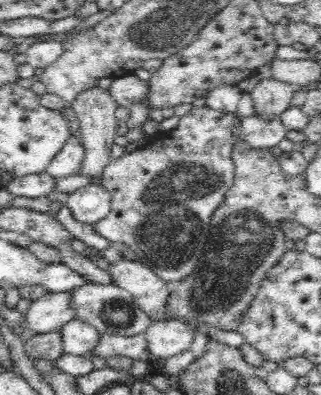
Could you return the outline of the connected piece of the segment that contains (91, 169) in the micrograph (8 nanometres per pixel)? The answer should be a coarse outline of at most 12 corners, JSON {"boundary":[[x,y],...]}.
{"boundary":[[82,89],[68,104],[85,150],[78,174],[93,181],[110,161],[118,122],[109,89]]}

